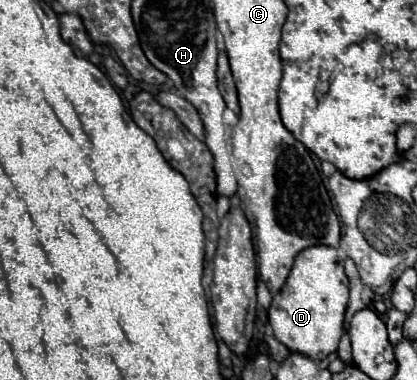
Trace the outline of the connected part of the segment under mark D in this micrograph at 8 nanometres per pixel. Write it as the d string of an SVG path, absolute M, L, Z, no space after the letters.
M310 245L296 255L286 283L272 297L268 317L276 337L290 351L300 351L320 361L338 349L338 341L344 335L346 307L348 277L344 275L338 251L330 245Z

